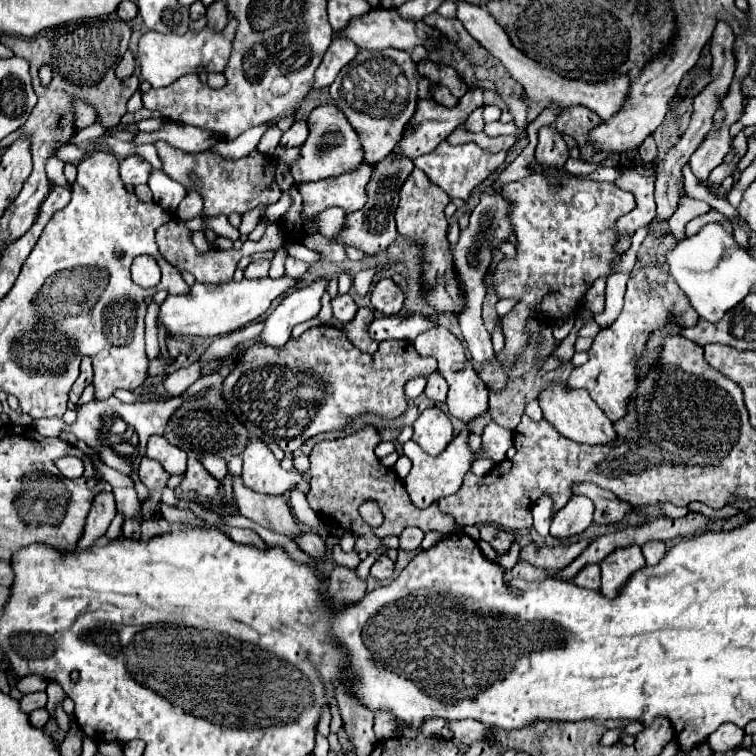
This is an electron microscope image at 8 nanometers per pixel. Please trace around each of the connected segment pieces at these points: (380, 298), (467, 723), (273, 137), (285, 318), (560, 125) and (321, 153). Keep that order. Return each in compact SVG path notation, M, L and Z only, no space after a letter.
M391 278L379 280L371 292L371 306L383 316L399 314L403 308L403 300L405 300L403 290Z
M457 720L449 722L449 728L453 730L455 738L459 738L465 746L471 746L475 742L483 742L489 736L489 728L475 720Z
M272 127L267 130L262 138L260 139L256 149L263 155L271 156L275 151L276 147L279 145L280 138L282 136L281 130L278 127Z
M319 276L311 284L297 288L285 296L281 304L267 316L259 340L271 346L283 346L297 324L307 322L319 314L321 296L327 292L327 284L329 280L325 276Z
M567 106L567 108L561 108L561 114L555 120L555 128L559 132L573 136L579 144L581 158L589 160L597 152L597 148L593 148L593 144L589 144L589 132L593 128L597 128L601 122L603 120L585 106Z
M321 104L313 108L307 118L307 124L309 124L309 138L301 146L301 154L293 166L293 172L295 172L293 178L297 184L345 174L363 162L357 132L345 120L345 114L335 104Z

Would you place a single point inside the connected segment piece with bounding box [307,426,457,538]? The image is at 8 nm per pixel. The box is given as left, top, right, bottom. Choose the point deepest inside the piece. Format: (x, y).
(344, 472)

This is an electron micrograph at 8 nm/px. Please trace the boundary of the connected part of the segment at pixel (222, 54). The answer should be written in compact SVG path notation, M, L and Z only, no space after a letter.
M231 20L223 32L209 32L203 28L199 34L157 34L157 32L147 32L139 40L139 70L143 80L147 80L153 88L169 86L173 80L191 74L191 72L223 72L225 62L231 52L231 40L235 34L235 20Z

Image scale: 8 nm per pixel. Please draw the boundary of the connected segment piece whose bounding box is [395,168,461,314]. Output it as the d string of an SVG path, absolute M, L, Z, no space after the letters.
M415 168L411 172L411 176L405 180L405 184L401 186L401 200L399 206L395 210L395 222L397 222L397 230L401 236L407 238L415 238L417 242L423 244L423 258L425 258L425 268L423 268L423 296L425 302L435 306L435 310L439 312L453 312L457 314L457 308L461 308L461 292L459 292L459 284L457 284L457 274L453 272L453 254L451 254L451 246L447 242L447 218L443 214L445 204L445 192L441 192L441 188L437 188L427 176L425 172L421 172L419 168Z

